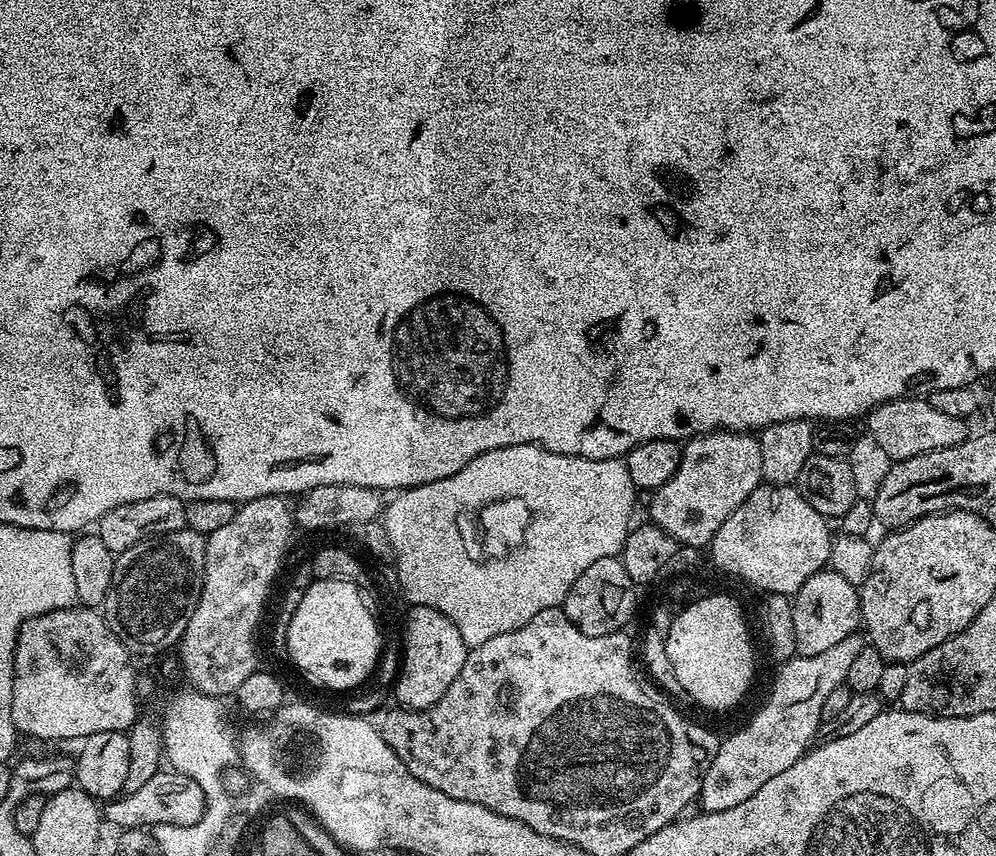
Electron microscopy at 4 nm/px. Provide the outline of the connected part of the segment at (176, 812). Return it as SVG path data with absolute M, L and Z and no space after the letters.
M159 770L152 778L141 787L141 789L125 793L123 796L117 797L113 801L109 801L102 810L105 821L116 826L117 829L123 830L127 828L151 828L160 824L172 824L172 826L194 826L197 822L204 818L205 814L205 794L200 786L193 779L171 770Z

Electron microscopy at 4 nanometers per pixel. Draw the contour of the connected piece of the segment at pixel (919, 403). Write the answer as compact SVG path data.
M903 396L901 400L891 400L885 404L879 404L868 413L866 423L868 423L867 435L872 436L874 442L886 452L893 462L914 458L918 454L930 450L958 446L970 436L969 421L934 410L934 406L930 406L927 398L915 396Z

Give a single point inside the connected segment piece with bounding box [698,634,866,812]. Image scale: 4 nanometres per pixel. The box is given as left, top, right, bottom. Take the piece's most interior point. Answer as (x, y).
(781, 731)

